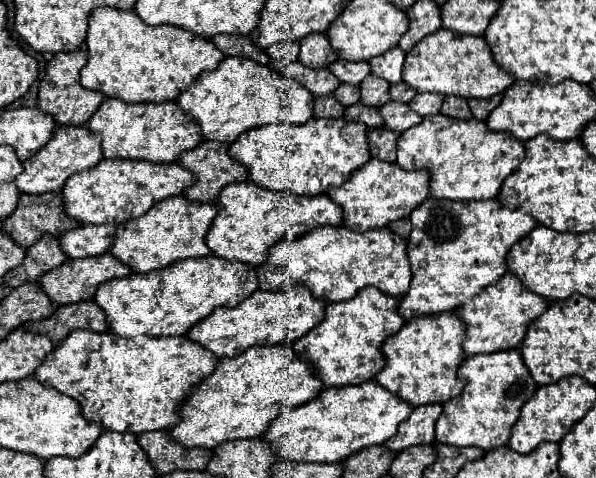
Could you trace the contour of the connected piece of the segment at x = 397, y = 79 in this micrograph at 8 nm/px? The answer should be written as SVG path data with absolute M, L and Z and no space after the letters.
M395 47L393 51L381 55L381 59L369 59L371 71L377 77L387 79L389 83L401 83L401 69L403 69L403 61L405 61L405 51L401 47Z

